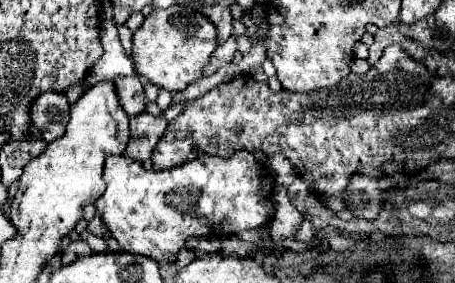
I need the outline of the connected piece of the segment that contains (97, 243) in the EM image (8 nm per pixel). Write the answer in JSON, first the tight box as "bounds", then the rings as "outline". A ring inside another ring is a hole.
{"bounds":[80,231,106,253],"outline":[[[84,231],[80,237],[82,237],[82,239],[86,239],[86,243],[88,243],[96,253],[106,251],[106,239],[104,239],[104,237],[94,237],[94,235],[92,235],[92,233],[88,233],[88,231]]]}

